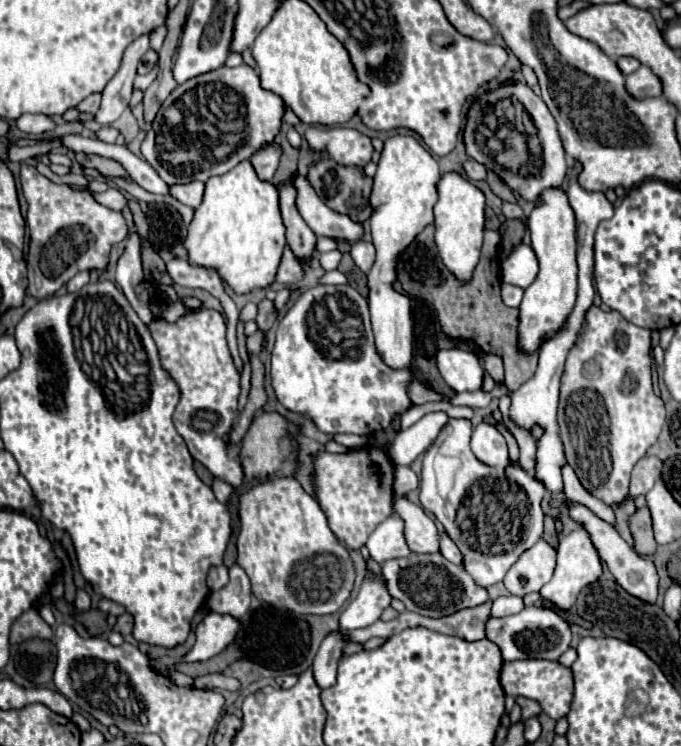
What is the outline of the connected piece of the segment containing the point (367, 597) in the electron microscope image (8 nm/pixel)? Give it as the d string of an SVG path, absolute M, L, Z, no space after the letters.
M367 574L357 598L351 600L349 606L341 612L339 628L355 630L355 628L371 626L375 620L379 620L381 612L389 606L389 602L391 596L387 596L387 588L383 588L383 580Z

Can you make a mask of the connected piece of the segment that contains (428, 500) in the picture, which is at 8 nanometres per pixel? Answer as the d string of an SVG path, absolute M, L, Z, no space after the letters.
M451 418L423 458L419 488L421 488L423 508L431 510L437 516L437 520L445 526L445 532L463 552L465 570L473 576L477 584L483 584L483 588L487 588L495 582L501 582L507 570L517 562L517 558L543 536L541 500L545 492L543 484L539 484L529 472L521 468L515 466L491 468L479 462L469 448L469 438L471 438L471 422Z

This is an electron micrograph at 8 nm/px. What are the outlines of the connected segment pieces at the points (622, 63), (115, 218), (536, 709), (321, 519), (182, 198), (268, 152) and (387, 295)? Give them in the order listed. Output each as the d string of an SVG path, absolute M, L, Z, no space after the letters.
M625 56L625 58L619 58L619 60L617 60L617 66L619 66L619 70L621 70L621 72L627 76L627 74L635 72L635 70L637 70L641 64L639 64L639 60Z
M27 164L21 166L21 186L29 202L27 226L31 236L27 256L27 292L37 300L53 296L81 270L105 270L113 242L129 236L129 226L123 214L101 206L87 190L79 192L65 184L53 184L39 174L35 166Z
M519 696L519 698L517 698L517 704L521 706L521 722L519 722L519 726L523 726L525 720L541 714L541 706L539 706L535 700L529 700L529 698Z
M277 478L251 488L239 502L241 532L237 538L237 564L247 572L251 590L271 606L285 606L295 614L335 614L353 592L355 562L327 524L319 502L295 478Z
M203 182L175 184L175 186L171 186L171 196L191 208L199 208L199 204L203 200L203 188L205 188Z
M269 142L265 144L261 150L257 150L253 156L251 156L251 164L255 166L255 172L259 178L263 180L273 180L273 174L279 166L279 158L281 158L283 150L277 142Z
M393 136L385 142L381 154L375 184L373 184L373 216L371 234L377 248L377 260L369 272L369 312L375 334L375 350L379 358L393 370L411 368L413 358L413 322L409 298L393 290L395 282L395 260L415 236L433 222L433 206L437 202L437 182L441 178L435 158L413 138Z

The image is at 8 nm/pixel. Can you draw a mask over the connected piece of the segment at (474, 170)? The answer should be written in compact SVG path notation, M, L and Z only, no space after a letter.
M467 158L467 160L463 160L463 170L467 172L467 176L471 178L471 180L485 180L485 166L483 164L479 164L477 160L473 160L473 158Z

